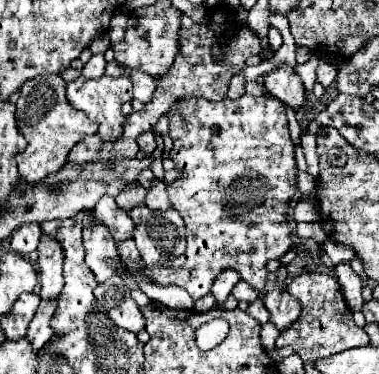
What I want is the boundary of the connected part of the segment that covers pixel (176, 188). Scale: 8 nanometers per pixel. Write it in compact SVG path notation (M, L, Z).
M242 95L240 99L232 101L232 99L222 99L218 103L212 103L208 99L202 99L202 97L186 97L186 99L180 99L172 111L170 111L170 135L172 135L172 141L174 141L174 147L170 151L170 157L172 161L176 163L176 169L180 169L180 177L168 185L168 195L170 195L170 203L172 207L182 215L184 223L186 223L186 239L188 239L188 245L186 245L186 253L168 261L166 265L144 265L144 273L146 277L152 277L156 283L160 285L180 285L184 287L190 297L194 301L202 299L206 293L210 293L210 287L216 279L216 275L224 269L234 269L242 275L244 281L248 281L254 289L262 291L264 285L266 285L266 263L270 259L280 259L286 251L290 251L294 247L294 241L292 241L292 229L288 229L288 219L286 219L286 205L288 201L294 197L294 191L296 191L296 175L298 175L298 169L296 169L296 161L294 161L294 143L290 139L290 133L288 133L288 119L286 119L286 105L274 97L252 97L252 95Z

